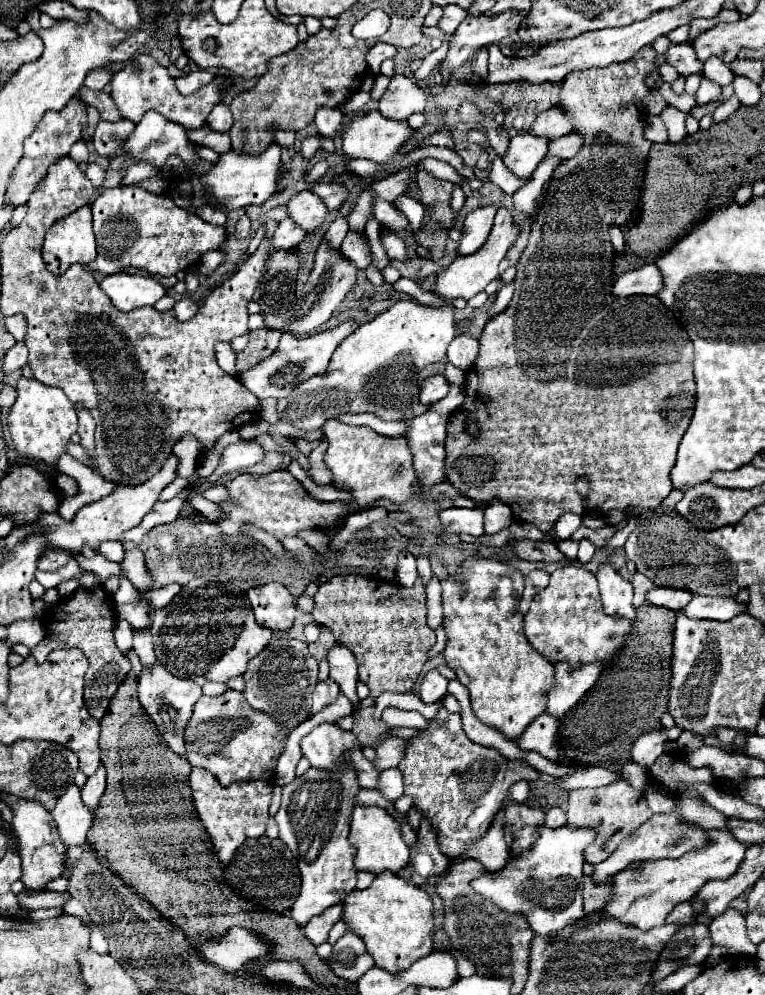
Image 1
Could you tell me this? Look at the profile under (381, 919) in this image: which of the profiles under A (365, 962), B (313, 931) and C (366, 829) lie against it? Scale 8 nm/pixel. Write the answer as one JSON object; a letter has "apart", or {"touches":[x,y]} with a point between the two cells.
{"A":{"touches":[363,945]},"B":{"touches":[342,910]},"C":{"touches":[388,871]}}

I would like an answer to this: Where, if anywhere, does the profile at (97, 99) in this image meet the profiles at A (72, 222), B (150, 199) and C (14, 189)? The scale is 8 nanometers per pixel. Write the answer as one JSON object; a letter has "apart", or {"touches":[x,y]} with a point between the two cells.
{"A":"apart","B":"apart","C":{"touches":[82,100]}}

